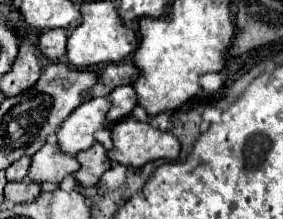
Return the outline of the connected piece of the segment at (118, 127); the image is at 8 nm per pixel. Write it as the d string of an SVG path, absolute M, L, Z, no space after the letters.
M135 119L117 121L111 127L113 149L107 151L111 161L127 167L143 167L155 159L177 159L179 141L169 131L153 129L149 123Z

